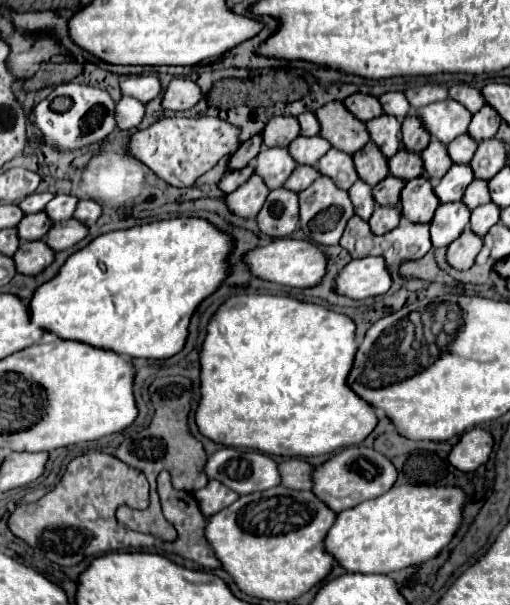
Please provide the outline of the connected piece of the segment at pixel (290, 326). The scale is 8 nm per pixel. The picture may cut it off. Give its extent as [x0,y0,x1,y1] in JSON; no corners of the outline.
[196,293,378,457]

